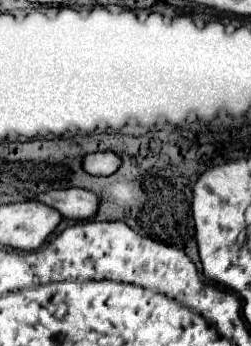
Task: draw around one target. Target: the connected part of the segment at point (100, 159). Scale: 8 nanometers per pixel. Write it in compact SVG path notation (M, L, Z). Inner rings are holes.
M98 151L84 157L84 171L90 175L112 175L120 163L122 161L114 151Z

